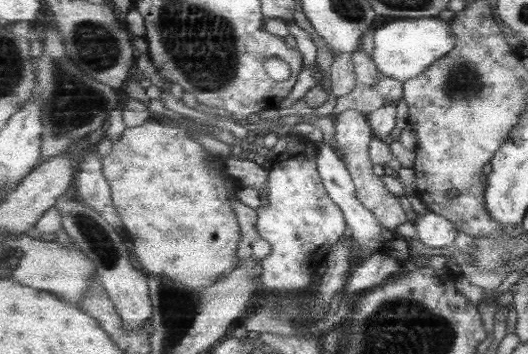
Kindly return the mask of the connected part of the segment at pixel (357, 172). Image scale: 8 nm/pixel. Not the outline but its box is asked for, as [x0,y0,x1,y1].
[335,110,407,232]

